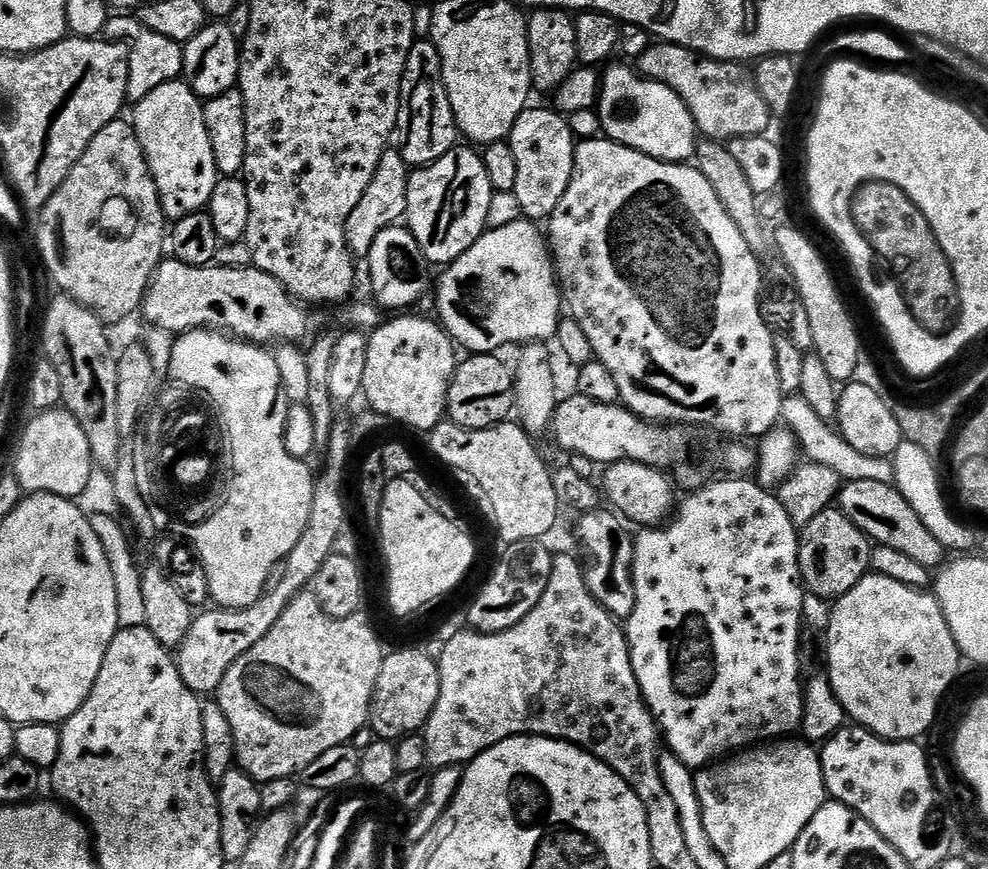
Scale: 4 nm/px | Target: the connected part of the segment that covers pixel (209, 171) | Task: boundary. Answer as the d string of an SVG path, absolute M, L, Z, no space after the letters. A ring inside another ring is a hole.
M177 78L158 86L158 90L150 90L146 98L135 101L136 113L130 116L130 123L136 130L136 137L148 159L148 168L156 183L160 195L160 205L165 217L175 222L195 212L203 212L209 207L211 195L218 181L214 150L210 146L210 134L204 121L204 106L201 97L192 92L191 86L183 79Z

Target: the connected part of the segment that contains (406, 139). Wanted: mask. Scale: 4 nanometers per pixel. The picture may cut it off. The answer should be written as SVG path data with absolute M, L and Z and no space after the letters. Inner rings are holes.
M417 39L406 58L406 70L400 87L400 109L398 110L396 132L398 133L398 140L400 136L398 150L409 166L432 164L458 144L458 129L454 118L454 110L450 106L450 98L442 78L442 62L438 50L432 45L431 39Z

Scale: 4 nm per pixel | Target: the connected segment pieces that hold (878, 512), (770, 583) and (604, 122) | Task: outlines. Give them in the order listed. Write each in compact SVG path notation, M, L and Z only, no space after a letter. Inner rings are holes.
M879 478L866 481L850 481L841 487L838 495L838 507L845 512L862 530L869 540L879 546L890 546L890 550L898 550L906 554L906 558L914 558L914 562L926 566L929 570L936 570L945 563L946 550L930 530L926 530L926 522L914 514L914 506L906 502L900 491L891 483L884 483Z
M723 478L724 480L716 480L713 484L705 483L703 486L689 491L688 497L679 501L678 507L674 515L663 526L654 528L644 528L641 536L635 537L634 543L634 562L632 563L632 577L634 578L634 614L630 614L630 618L626 621L626 635L628 637L628 653L632 659L632 669L638 678L638 686L640 693L644 695L644 700L648 704L653 716L656 717L656 723L659 731L662 733L663 739L666 741L667 747L675 756L683 762L686 767L693 770L699 770L713 762L719 761L721 758L727 757L729 754L735 753L737 750L747 749L749 746L755 745L757 742L772 742L777 738L787 737L789 734L795 733L799 729L802 722L802 714L804 713L804 690L805 685L800 684L800 619L804 616L804 596L806 597L806 589L804 580L800 577L800 567L798 566L798 550L800 549L800 538L798 535L797 525L792 525L794 520L793 513L787 512L782 508L779 498L769 489L763 488L762 485L752 478Z
M609 63L600 76L598 115L601 133L607 139L655 160L689 163L696 154L698 133L686 102L682 102L682 98L661 80L647 80L635 67L616 63Z

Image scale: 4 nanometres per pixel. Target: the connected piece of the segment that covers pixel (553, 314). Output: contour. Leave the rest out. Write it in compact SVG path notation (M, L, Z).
M521 218L514 222L510 222L509 225L502 226L501 228L494 228L488 230L483 236L478 238L476 242L460 258L454 261L452 264L447 265L443 269L444 272L440 276L440 281L436 284L436 308L440 311L438 315L439 323L442 325L445 332L452 337L453 341L461 349L467 350L472 354L496 354L504 348L507 344L520 344L519 346L527 346L533 342L548 342L551 341L556 335L556 330L562 319L562 293L560 285L556 278L556 270L554 267L554 261L550 255L550 249L546 243L546 236L543 231L540 232L535 223L527 218Z

